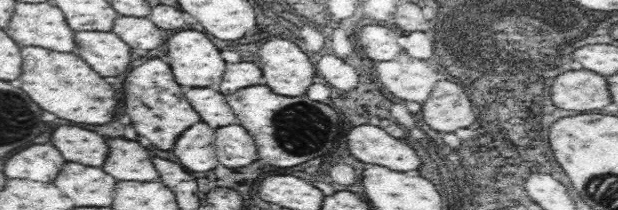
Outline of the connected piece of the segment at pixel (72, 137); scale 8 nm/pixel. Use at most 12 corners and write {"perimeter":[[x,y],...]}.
{"perimeter":[[61,125],[51,141],[65,161],[101,167],[109,153],[101,135]]}

